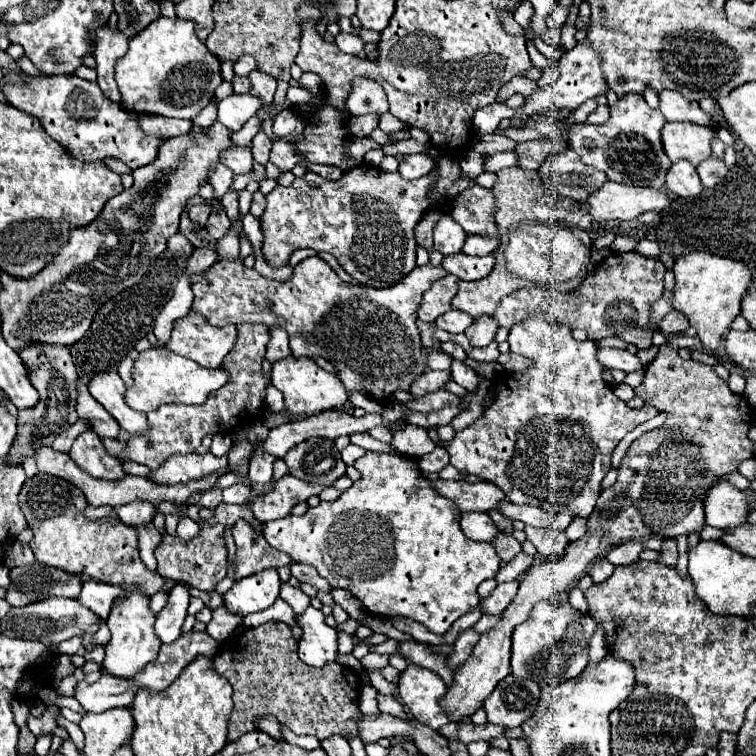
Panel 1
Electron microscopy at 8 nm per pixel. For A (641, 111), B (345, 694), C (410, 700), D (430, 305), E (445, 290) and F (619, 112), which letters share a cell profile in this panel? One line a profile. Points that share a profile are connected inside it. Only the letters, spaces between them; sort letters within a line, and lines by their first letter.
A F
B
C
D E

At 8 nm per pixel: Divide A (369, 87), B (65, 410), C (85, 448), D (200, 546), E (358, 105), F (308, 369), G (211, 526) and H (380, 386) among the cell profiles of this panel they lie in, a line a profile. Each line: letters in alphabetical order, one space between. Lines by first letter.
A E
B
C
D G
F
H

